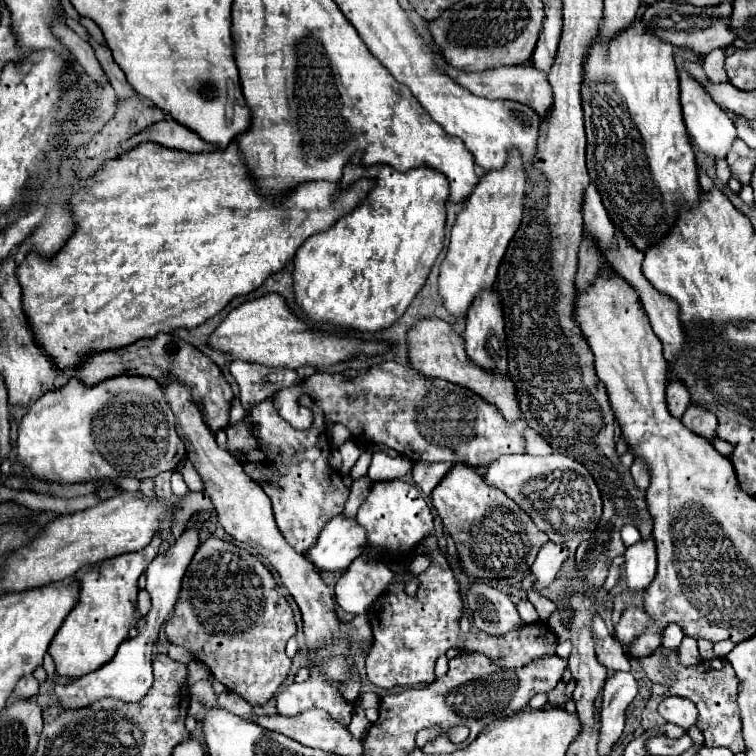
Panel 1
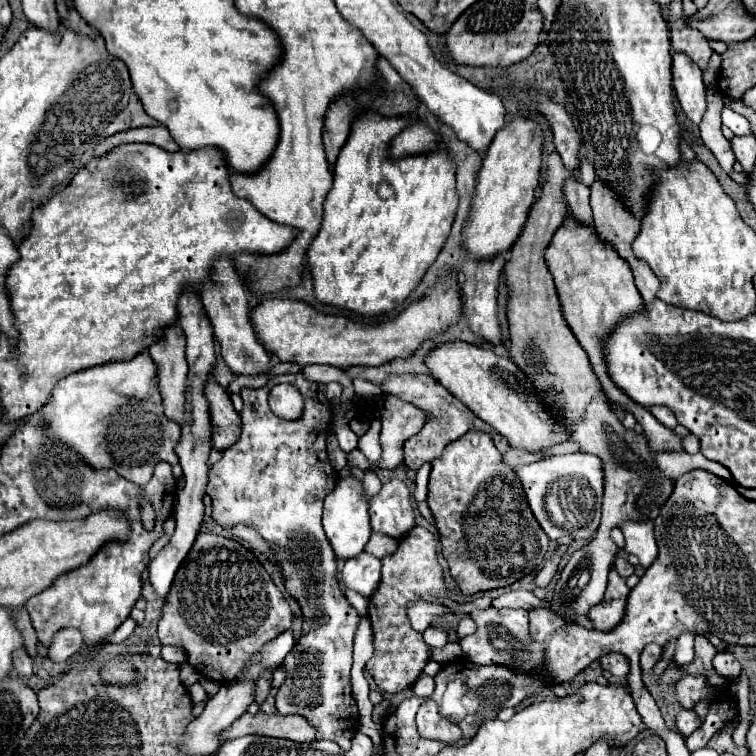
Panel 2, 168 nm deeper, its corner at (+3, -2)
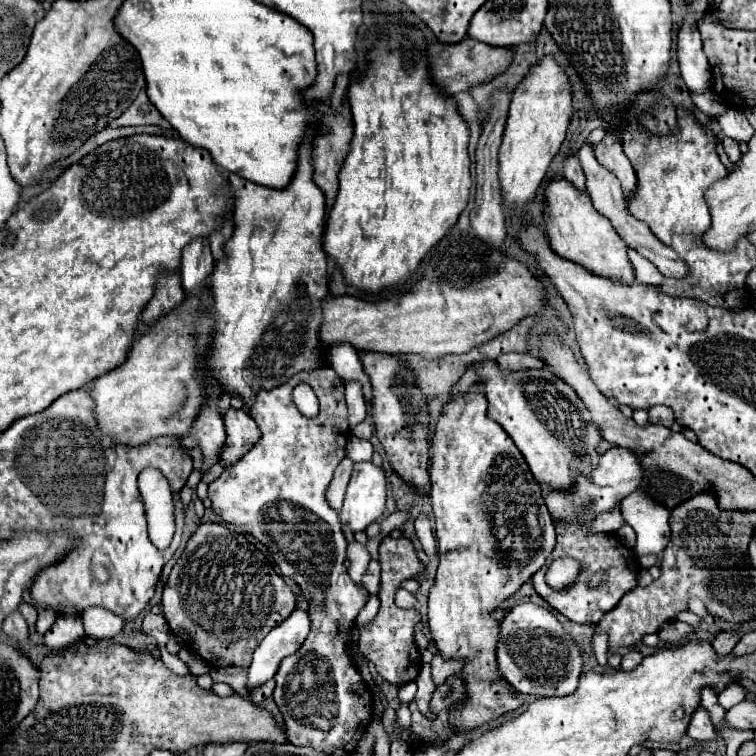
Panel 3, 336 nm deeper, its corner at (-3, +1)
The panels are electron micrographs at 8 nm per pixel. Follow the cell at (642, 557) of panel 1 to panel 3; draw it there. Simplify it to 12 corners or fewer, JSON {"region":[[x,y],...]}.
{"region":[[640,491],[620,503],[636,555],[660,555],[670,511]]}

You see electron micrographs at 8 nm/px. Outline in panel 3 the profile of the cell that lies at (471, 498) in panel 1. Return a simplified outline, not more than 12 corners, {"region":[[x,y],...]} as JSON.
{"region":[[452,397],[432,439],[428,627],[464,657],[470,731],[522,705],[498,621],[556,545],[542,485]]}

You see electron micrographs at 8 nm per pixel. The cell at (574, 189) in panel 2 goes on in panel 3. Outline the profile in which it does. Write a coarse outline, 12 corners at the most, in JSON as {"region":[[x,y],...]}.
{"region":[[576,157],[564,161],[564,179],[578,191],[586,189],[584,173]]}

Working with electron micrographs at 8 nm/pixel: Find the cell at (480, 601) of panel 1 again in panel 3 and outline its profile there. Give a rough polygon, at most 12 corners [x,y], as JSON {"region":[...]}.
{"region":[[520,603],[498,629],[518,693],[576,691],[582,651],[548,609]]}

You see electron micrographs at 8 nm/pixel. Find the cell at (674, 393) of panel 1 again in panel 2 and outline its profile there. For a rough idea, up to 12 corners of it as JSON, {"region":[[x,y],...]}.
{"region":[[666,406],[648,408],[660,424],[674,428],[674,412]]}

